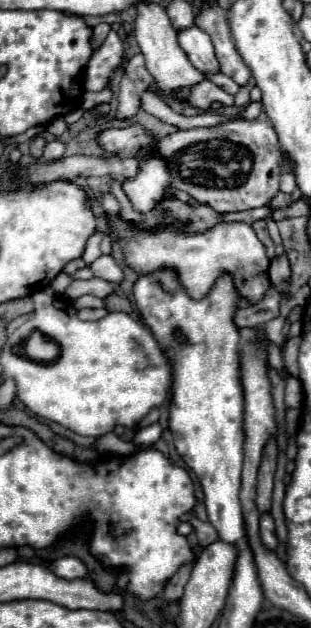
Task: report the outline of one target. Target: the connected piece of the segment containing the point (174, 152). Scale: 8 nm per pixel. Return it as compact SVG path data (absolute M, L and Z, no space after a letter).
M235 119L215 127L175 131L155 139L155 155L165 159L171 185L213 207L217 213L235 213L263 207L279 193L279 175L289 165L283 161L277 133L267 121Z

